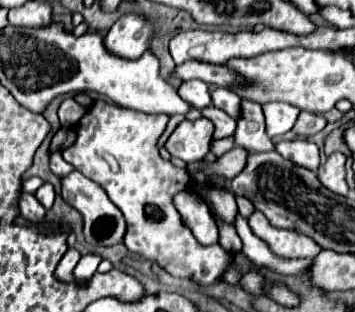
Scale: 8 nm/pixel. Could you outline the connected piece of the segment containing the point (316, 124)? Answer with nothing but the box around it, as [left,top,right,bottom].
[291,112,327,138]

